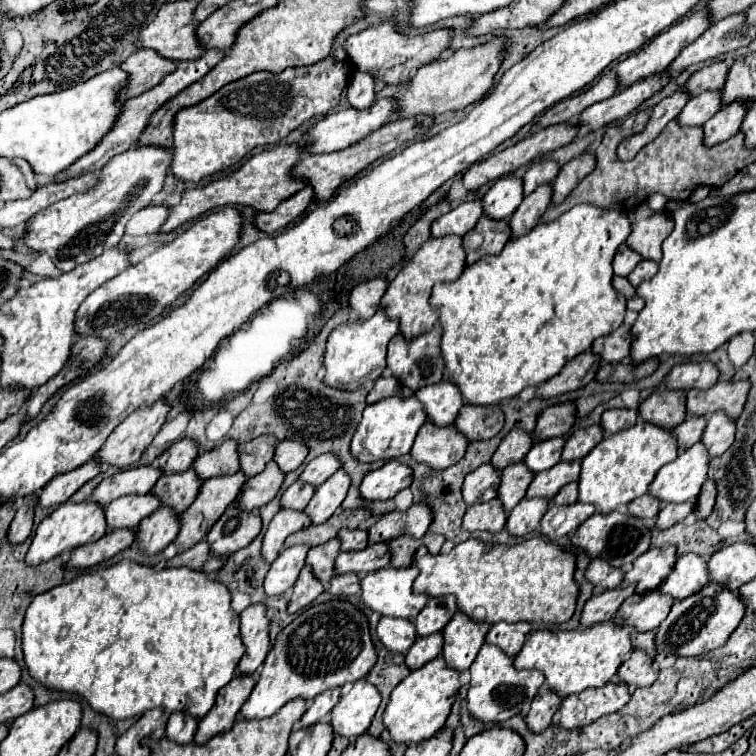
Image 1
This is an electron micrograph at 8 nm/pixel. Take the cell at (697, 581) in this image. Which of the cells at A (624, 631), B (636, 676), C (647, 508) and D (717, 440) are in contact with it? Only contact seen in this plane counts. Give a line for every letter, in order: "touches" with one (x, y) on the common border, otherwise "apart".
A: apart
B: apart
C: apart
D: apart

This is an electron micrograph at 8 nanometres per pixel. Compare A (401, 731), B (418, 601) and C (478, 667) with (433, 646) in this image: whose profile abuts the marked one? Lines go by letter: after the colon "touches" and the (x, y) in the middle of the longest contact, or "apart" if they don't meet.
A: touches (426, 663)
B: apart
C: apart

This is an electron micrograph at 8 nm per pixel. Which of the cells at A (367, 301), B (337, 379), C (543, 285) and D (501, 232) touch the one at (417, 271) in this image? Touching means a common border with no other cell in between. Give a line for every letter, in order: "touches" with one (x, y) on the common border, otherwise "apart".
A: touches (383, 295)
B: touches (391, 317)
C: touches (432, 289)
D: touches (464, 251)

